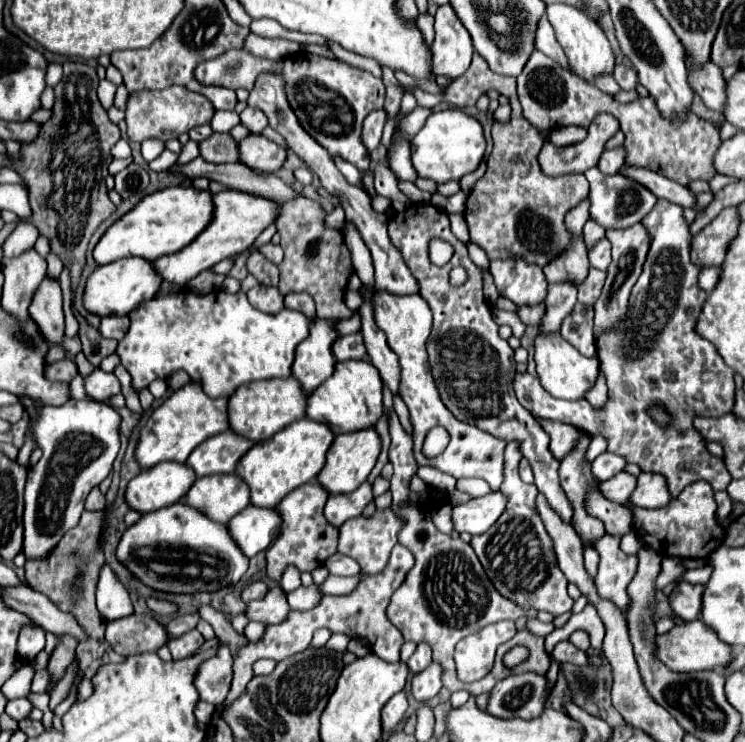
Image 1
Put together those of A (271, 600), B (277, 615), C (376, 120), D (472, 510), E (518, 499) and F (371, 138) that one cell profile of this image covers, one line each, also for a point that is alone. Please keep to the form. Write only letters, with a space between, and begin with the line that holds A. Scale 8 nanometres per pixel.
A B
C F
D
E

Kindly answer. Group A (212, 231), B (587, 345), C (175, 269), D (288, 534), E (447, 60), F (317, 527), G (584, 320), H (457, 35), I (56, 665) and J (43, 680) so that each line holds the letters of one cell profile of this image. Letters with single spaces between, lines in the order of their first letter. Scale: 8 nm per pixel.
A C
B G
D F
E H
I
J

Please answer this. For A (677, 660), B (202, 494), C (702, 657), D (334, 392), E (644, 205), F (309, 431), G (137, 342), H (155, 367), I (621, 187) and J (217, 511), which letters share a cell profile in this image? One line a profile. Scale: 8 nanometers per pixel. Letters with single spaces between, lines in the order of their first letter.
A C
B J
D
E I
F
G H

